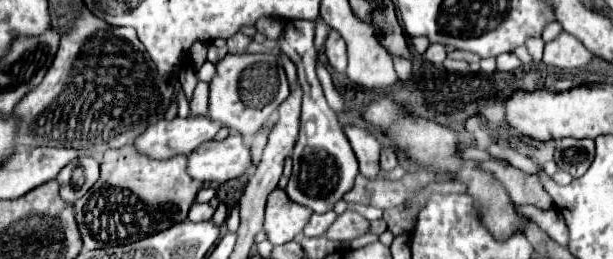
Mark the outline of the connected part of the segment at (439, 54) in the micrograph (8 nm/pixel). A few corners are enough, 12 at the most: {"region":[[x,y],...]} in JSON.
{"region":[[429,44],[425,58],[441,64],[447,58],[447,48]]}

